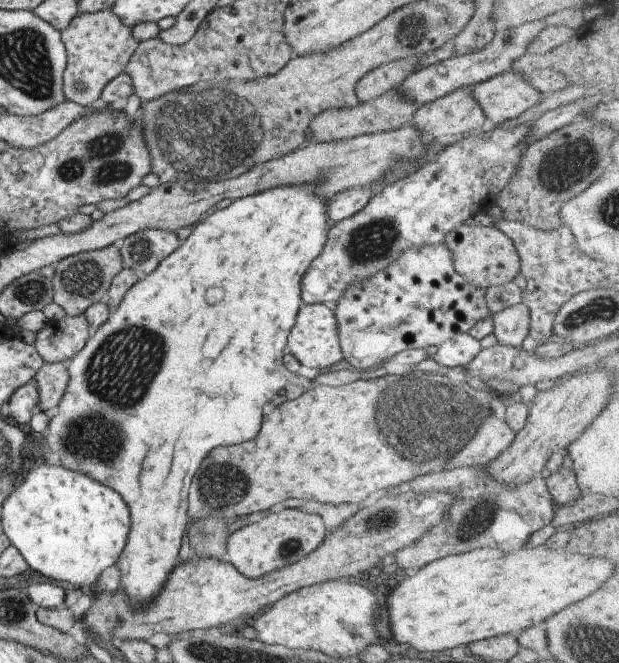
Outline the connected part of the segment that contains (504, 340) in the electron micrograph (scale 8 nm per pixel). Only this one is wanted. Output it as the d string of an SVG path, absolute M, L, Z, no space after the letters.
M521 302L493 314L491 322L496 345L517 349L528 335L530 318L527 307Z

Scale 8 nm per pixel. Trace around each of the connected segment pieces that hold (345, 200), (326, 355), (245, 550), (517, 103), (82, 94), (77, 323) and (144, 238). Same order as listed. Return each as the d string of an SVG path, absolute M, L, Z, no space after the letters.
M370 186L345 189L326 198L326 222L330 225L353 216L371 198Z
M326 303L301 304L295 315L294 325L287 335L285 351L303 366L318 370L339 362L342 352L337 340L337 325L332 306Z
M293 508L271 512L255 524L243 525L226 540L226 557L243 576L256 579L268 572L301 560L316 549L327 531L317 514L305 514Z
M507 71L475 83L470 97L482 110L488 126L499 126L514 119L530 106L541 101L519 72Z
M111 9L77 13L60 31L66 52L66 65L62 72L61 90L65 101L81 106L98 103L102 88L123 69L134 53L138 42L131 36L130 28L113 14Z
M83 313L64 315L58 320L47 320L43 328L35 333L32 345L43 363L65 363L83 348L90 335Z
M145 229L133 233L121 242L119 252L122 266L148 275L157 268L161 259L169 256L180 243L175 232L161 229Z

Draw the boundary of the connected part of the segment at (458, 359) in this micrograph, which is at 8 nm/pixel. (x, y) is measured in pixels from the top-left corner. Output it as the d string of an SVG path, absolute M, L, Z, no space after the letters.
M468 333L456 334L437 346L432 359L441 367L465 366L482 349Z

